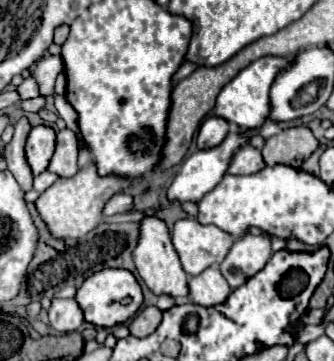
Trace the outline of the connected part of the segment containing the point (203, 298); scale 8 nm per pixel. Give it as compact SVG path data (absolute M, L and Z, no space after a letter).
M218 266L206 268L202 274L190 278L190 296L188 300L200 306L216 306L224 302L230 294L230 286Z

